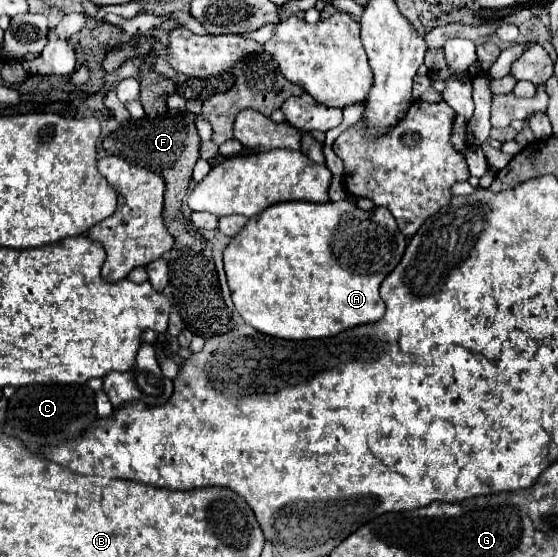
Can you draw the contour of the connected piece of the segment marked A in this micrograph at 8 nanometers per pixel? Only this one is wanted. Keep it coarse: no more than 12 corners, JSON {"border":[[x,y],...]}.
{"border":[[280,202],[224,248],[236,312],[306,340],[378,322],[386,208]]}

